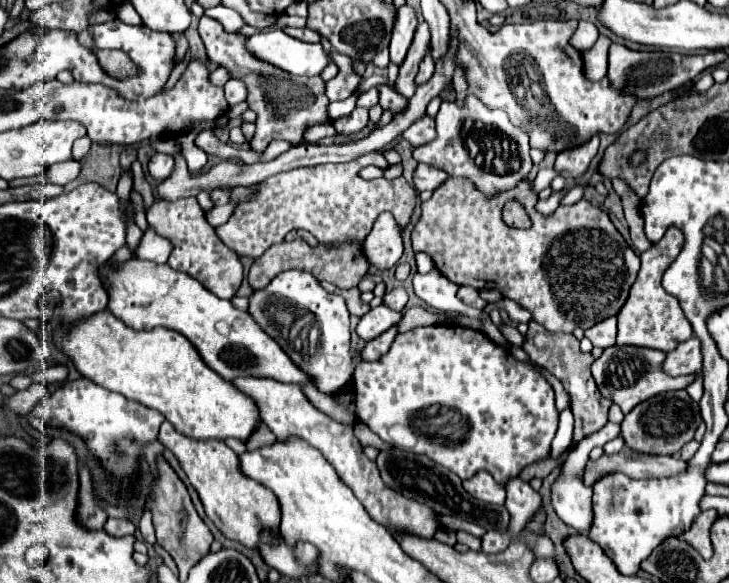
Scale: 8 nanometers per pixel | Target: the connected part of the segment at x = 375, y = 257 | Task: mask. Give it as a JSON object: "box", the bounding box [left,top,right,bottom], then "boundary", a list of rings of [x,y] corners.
{"box":[361,212,403,270],"boundary":[[[390,212],[379,214],[371,234],[361,242],[361,250],[377,270],[387,270],[397,264],[403,254],[401,233]]]}

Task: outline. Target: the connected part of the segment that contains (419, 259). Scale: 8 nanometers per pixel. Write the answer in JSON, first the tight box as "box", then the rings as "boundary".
{"box":[415,252,435,274],"boundary":[[[418,252],[415,254],[415,261],[417,266],[417,271],[422,274],[426,274],[435,268],[432,259],[423,252]]]}

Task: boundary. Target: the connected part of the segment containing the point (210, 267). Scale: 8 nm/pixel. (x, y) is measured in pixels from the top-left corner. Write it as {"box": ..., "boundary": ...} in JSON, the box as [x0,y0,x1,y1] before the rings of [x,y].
{"box":[147,198,243,300],"boundary":[[[179,198],[175,202],[155,202],[147,210],[147,222],[159,236],[167,238],[173,244],[173,252],[167,260],[167,264],[173,270],[193,276],[219,298],[225,300],[233,298],[243,280],[243,266],[239,262],[239,256],[217,238],[213,226],[205,220],[205,212],[201,210],[195,198]]]}

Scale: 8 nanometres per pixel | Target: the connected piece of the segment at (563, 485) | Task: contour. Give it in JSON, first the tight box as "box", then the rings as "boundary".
{"box":[551,422,621,532],"boundary":[[[607,422],[607,426],[603,426],[603,430],[591,434],[591,438],[583,438],[583,442],[579,442],[579,446],[575,446],[575,450],[571,450],[567,462],[563,464],[559,476],[555,478],[553,486],[551,486],[551,504],[553,504],[553,510],[557,512],[557,516],[567,524],[567,526],[573,526],[575,530],[583,530],[587,532],[589,526],[591,526],[591,488],[589,486],[583,486],[583,466],[587,466],[589,462],[589,452],[597,446],[597,444],[605,444],[609,440],[613,440],[617,434],[621,432],[619,424],[613,424],[613,422]]]}

